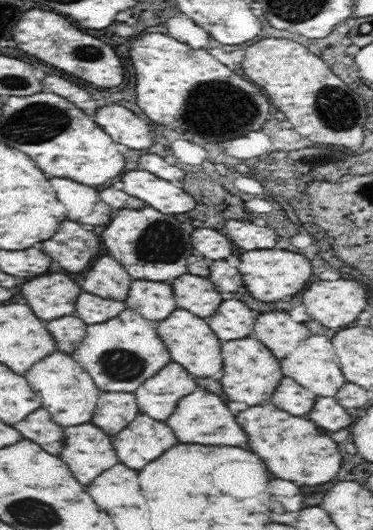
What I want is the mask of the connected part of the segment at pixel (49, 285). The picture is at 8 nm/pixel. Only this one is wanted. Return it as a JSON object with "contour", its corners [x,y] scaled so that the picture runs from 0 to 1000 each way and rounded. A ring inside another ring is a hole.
{"contour":[[[131,511],[126,519],[94,523],[56,545],[72,575],[115,609],[153,606],[180,594],[196,598],[201,572],[217,553],[223,545],[206,538],[206,530],[164,511]]]}

